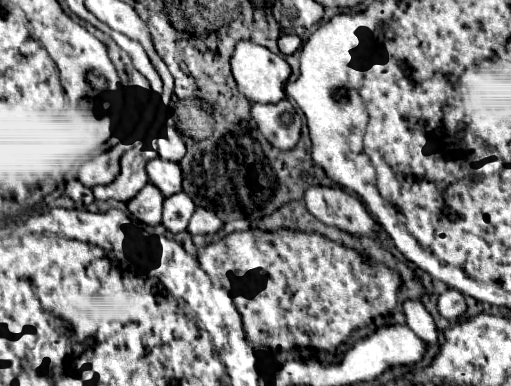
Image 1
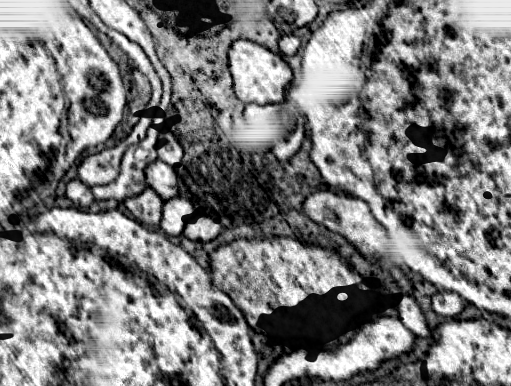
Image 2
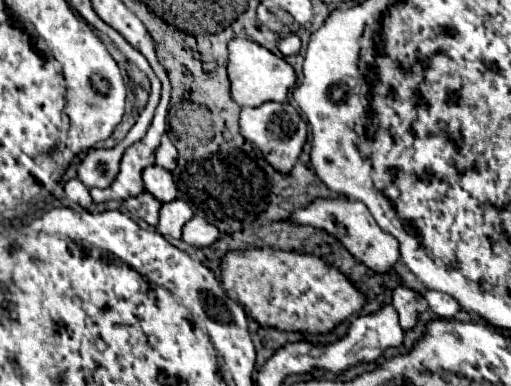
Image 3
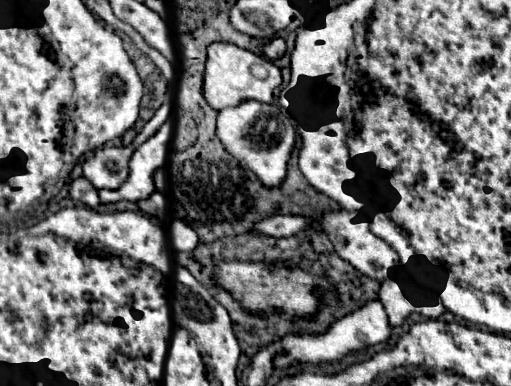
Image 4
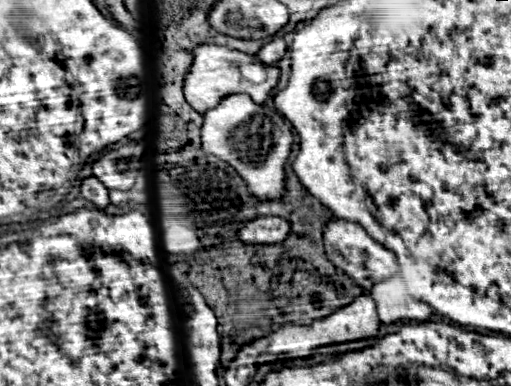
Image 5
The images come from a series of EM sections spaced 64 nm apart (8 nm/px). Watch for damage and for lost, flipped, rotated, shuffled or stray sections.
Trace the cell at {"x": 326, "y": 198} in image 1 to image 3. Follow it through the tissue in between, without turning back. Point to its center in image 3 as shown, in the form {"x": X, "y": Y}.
{"x": 351, "y": 221}

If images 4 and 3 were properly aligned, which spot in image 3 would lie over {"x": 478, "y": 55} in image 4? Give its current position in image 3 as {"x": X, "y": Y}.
{"x": 486, "y": 54}

